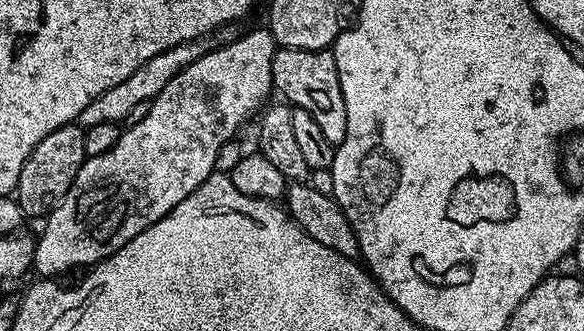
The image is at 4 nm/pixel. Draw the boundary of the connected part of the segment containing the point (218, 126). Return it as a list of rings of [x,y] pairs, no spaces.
[[[269,29],[252,30],[243,38],[238,38],[235,42],[230,42],[227,46],[219,45],[217,48],[209,50],[204,56],[200,56],[200,60],[196,60],[192,64],[188,64],[188,68],[184,68],[178,75],[169,82],[164,89],[150,103],[150,111],[140,124],[135,127],[125,127],[120,136],[120,140],[111,150],[104,152],[95,158],[87,158],[86,163],[80,168],[80,172],[76,176],[76,180],[72,184],[72,188],[66,193],[62,203],[54,210],[51,210],[45,219],[46,227],[37,237],[36,247],[34,249],[33,269],[39,270],[42,276],[58,276],[54,274],[62,274],[65,270],[70,270],[73,266],[93,267],[95,264],[115,254],[120,248],[124,248],[124,244],[128,244],[128,240],[132,240],[136,236],[140,236],[140,232],[144,232],[144,228],[148,228],[152,224],[156,224],[156,220],[160,220],[168,212],[172,212],[172,208],[176,208],[176,204],[183,202],[186,197],[205,182],[206,177],[215,173],[214,165],[216,164],[216,156],[218,149],[226,142],[231,141],[235,137],[234,134],[238,130],[238,125],[261,104],[266,98],[266,93],[271,93],[272,83],[270,80],[270,61],[274,59],[276,43],[273,34]]]

